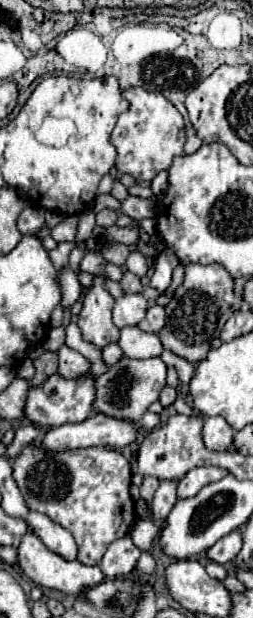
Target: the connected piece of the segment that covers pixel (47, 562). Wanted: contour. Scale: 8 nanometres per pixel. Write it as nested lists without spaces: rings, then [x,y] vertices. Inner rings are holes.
[[[27,533],[23,537],[23,541],[21,541],[21,545],[19,545],[17,551],[19,551],[19,565],[21,565],[23,573],[33,583],[37,583],[41,587],[47,587],[47,589],[57,589],[57,591],[67,593],[67,595],[79,595],[85,589],[95,587],[95,585],[99,585],[99,581],[105,579],[103,573],[101,573],[101,569],[97,565],[85,565],[79,559],[69,561],[69,559],[53,553],[51,549],[47,549],[43,545],[43,541],[37,535],[33,535],[33,533]]]

